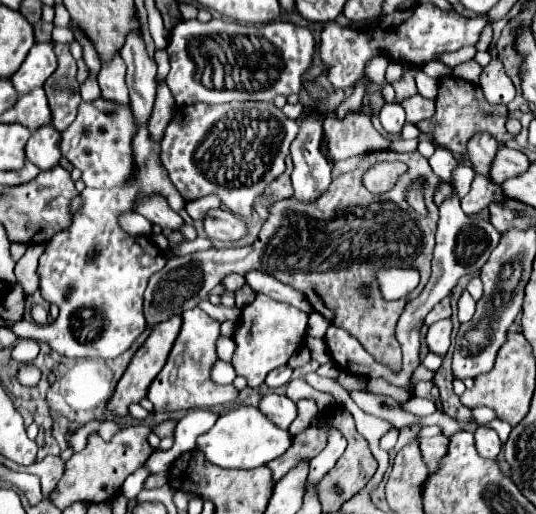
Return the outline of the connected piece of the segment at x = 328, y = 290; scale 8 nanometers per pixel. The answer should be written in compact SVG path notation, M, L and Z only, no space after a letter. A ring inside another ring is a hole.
M371 152L357 166L357 170L335 178L329 190L313 204L301 204L295 198L279 200L269 208L269 218L261 228L261 236L253 246L245 248L209 248L203 252L193 252L183 258L167 260L167 266L153 274L145 294L145 320L147 328L169 320L173 314L183 314L195 308L197 302L205 300L209 290L215 288L225 274L247 270L261 270L277 278L283 284L299 290L329 322L349 330L359 338L359 342L369 350L379 362L399 370L401 368L401 348L393 336L395 324L403 312L403 306L421 294L431 274L435 230L437 230L437 206L433 204L433 186L439 178L433 174L429 162L419 152ZM387 156L401 156L407 162L409 172L401 176L397 186L383 194L371 194L361 184L365 170L387 160ZM409 176L423 176L423 192L427 214L417 214L405 194L409 190ZM385 266L413 266L421 274L417 290L409 296L393 302L381 298L381 290L371 286L371 296L365 298L357 292L359 284L369 284L373 274Z

